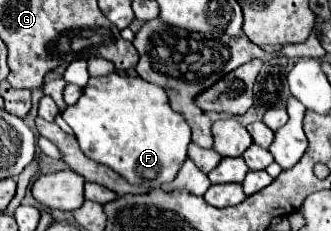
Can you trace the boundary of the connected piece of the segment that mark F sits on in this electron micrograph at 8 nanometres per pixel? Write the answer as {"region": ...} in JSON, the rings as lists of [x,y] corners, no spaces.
{"region":[[[118,73],[92,77],[82,97],[62,117],[72,127],[86,157],[108,165],[136,187],[158,189],[162,183],[174,181],[186,161],[186,147],[190,143],[188,123],[172,111],[162,87],[140,77]]]}

